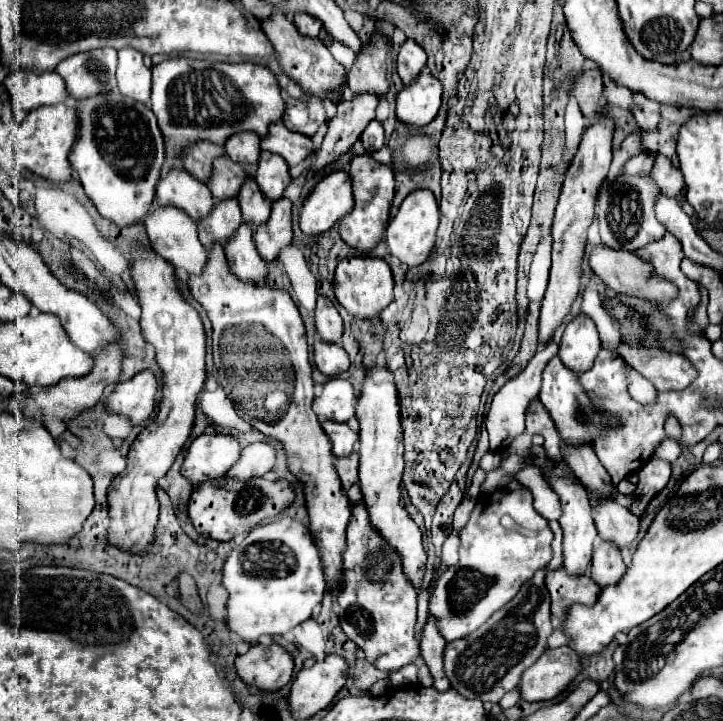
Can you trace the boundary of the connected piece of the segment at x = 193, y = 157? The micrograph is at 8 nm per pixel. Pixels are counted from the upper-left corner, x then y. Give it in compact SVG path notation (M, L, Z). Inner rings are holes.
M200 142L184 152L184 168L202 184L208 184L212 178L212 164L216 158L224 156L224 148L210 144L210 142Z

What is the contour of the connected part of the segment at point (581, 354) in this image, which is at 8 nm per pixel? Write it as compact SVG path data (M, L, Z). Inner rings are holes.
M576 316L562 334L558 356L564 362L564 366L582 374L584 370L592 368L600 350L602 344L594 322L586 316Z

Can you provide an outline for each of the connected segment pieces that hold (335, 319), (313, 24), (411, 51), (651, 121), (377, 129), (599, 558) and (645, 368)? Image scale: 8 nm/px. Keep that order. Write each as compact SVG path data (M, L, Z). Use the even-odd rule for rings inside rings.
M318 296L314 320L316 320L316 330L318 330L320 338L324 338L326 342L336 342L336 344L340 342L340 338L342 338L342 318L340 318L340 314L338 314L338 310L332 304L330 298Z
M296 14L294 26L302 36L310 36L310 38L316 38L320 28L322 28L320 20L312 20L312 16L308 16L308 14Z
M414 40L404 42L404 46L398 52L396 68L398 68L398 74L406 86L412 84L414 78L418 78L418 74L426 66L426 60L428 60L428 56L422 50L422 46L418 46Z
M634 92L634 100L632 100L632 108L630 110L632 110L640 130L644 130L644 132L656 132L658 130L660 104L656 100L650 100L644 94Z
M372 120L366 126L366 130L362 132L360 140L362 140L362 146L366 148L366 152L380 150L384 146L384 128L382 128L382 124L378 120Z
M602 542L594 550L594 558L592 558L592 566L590 566L590 578L600 588L606 588L610 584L618 584L624 574L626 574L626 564L620 556L620 550L614 544Z
M620 344L616 352L642 376L646 376L658 392L682 390L698 376L696 368L682 354L664 348L646 350L632 344Z

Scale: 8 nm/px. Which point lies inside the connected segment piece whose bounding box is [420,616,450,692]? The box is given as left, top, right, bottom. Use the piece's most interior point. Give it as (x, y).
(432, 643)

